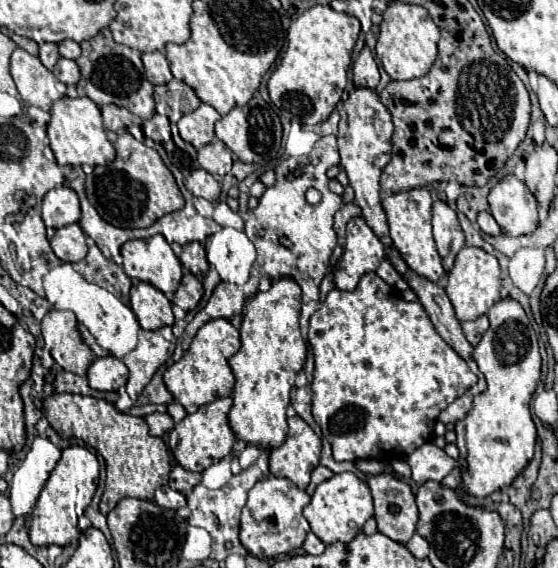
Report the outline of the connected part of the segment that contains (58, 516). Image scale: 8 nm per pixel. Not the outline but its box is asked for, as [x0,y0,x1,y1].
[29,445,99,547]

